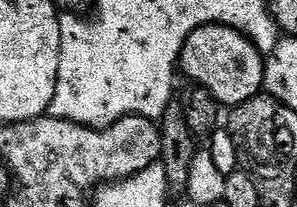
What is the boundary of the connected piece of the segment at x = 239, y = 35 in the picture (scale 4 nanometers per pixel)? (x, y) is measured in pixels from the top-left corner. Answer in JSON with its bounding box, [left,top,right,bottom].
[178,24,266,106]

